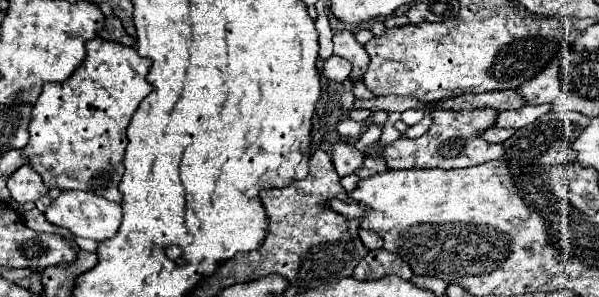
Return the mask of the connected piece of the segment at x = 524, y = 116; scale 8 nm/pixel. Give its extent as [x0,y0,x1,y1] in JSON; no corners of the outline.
[497,105,551,129]

